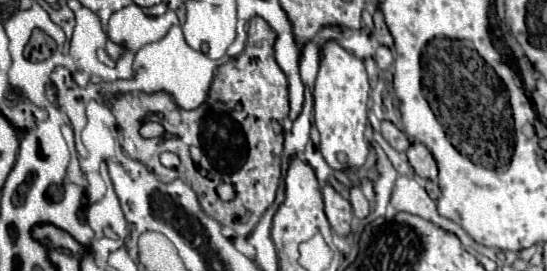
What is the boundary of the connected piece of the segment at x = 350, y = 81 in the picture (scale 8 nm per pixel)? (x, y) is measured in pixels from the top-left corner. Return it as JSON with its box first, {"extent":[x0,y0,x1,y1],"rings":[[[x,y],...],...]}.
{"extent":[314,40,370,170],"rings":[[[328,40],[320,46],[320,70],[314,86],[314,122],[320,132],[320,152],[334,170],[346,170],[340,166],[360,168],[370,152],[366,140],[368,126],[368,96],[370,84],[364,70],[364,62],[342,48],[336,40]]]}

